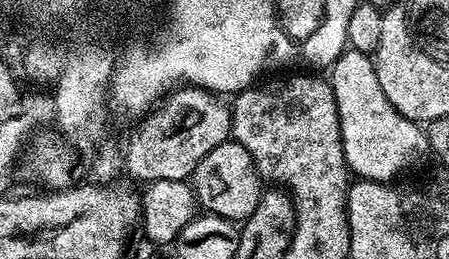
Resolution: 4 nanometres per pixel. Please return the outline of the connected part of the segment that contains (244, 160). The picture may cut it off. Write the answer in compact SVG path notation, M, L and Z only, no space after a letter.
M235 139L219 143L215 151L207 151L207 155L203 155L203 159L195 167L191 184L196 204L202 210L234 223L247 220L251 211L255 211L255 203L259 203L263 192L263 182L257 173L253 156L249 154L247 147L243 147Z

